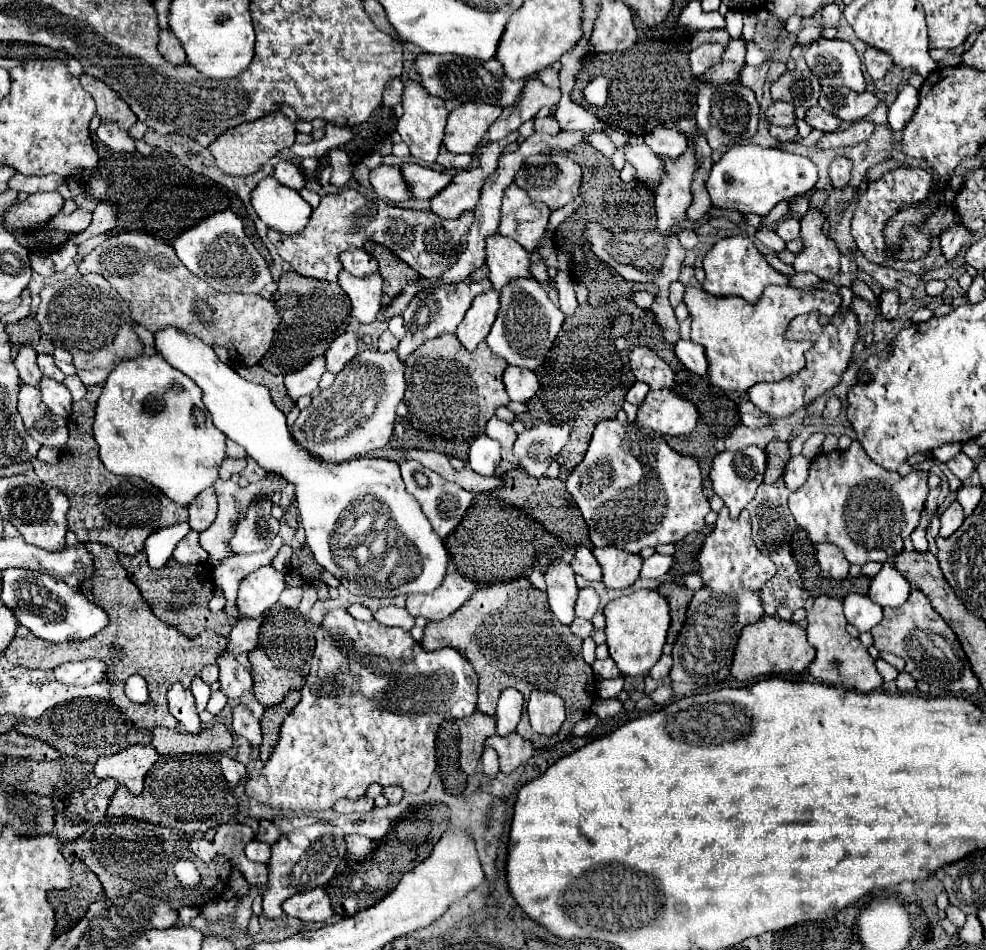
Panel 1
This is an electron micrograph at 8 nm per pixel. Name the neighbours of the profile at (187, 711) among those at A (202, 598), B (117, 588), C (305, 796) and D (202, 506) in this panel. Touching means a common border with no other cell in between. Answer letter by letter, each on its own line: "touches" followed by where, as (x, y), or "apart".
A: apart
B: touches (167, 704)
C: apart
D: apart

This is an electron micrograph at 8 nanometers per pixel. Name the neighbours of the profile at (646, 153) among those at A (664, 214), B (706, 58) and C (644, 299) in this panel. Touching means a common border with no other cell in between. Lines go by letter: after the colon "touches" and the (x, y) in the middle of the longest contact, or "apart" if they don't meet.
A: touches (664, 169)
B: apart
C: apart

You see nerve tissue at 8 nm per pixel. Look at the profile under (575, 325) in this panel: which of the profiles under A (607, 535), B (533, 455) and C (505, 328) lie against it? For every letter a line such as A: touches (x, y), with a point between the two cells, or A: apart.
A: touches (587, 445)
B: touches (556, 421)
C: touches (552, 344)

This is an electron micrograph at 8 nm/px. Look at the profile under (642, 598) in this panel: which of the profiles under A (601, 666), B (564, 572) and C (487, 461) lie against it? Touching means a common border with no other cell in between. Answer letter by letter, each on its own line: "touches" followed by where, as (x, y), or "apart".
A: touches (616, 664)
B: apart
C: apart

